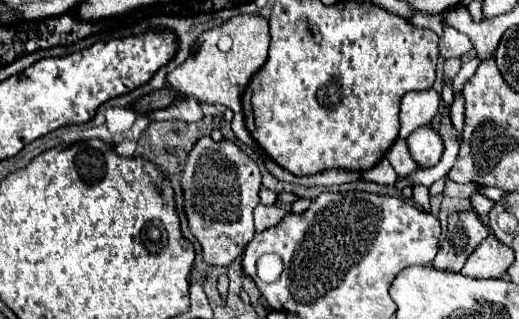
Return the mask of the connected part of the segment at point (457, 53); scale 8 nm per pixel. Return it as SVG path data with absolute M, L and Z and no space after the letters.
M445 25L445 35L439 39L439 51L445 59L461 59L473 49L475 47L471 45L471 39L465 33L459 33L457 29Z

